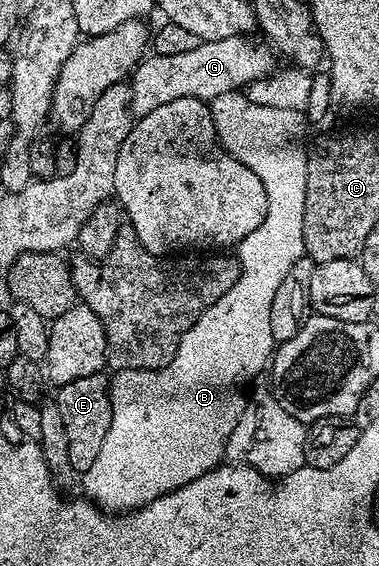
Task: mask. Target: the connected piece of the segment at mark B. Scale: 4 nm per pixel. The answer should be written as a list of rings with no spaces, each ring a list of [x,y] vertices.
[[[225,91],[225,95],[217,95],[209,104],[211,118],[215,124],[215,134],[218,135],[224,149],[227,149],[238,161],[245,163],[245,167],[249,167],[249,171],[253,171],[253,175],[257,175],[257,179],[261,179],[261,183],[265,187],[267,214],[261,223],[261,227],[257,227],[257,231],[245,235],[245,239],[239,242],[237,246],[237,260],[239,263],[237,283],[229,291],[225,291],[225,295],[221,295],[221,299],[217,299],[217,303],[213,307],[206,309],[197,319],[197,323],[193,323],[193,327],[189,331],[185,331],[174,359],[163,369],[120,369],[114,374],[115,381],[113,377],[113,384],[111,385],[111,406],[113,407],[115,419],[109,427],[109,435],[105,435],[105,443],[101,443],[101,455],[93,463],[93,467],[89,467],[89,471],[82,474],[81,489],[87,492],[84,494],[94,501],[100,509],[110,511],[115,515],[123,515],[128,511],[139,509],[142,505],[149,504],[153,499],[157,499],[171,491],[177,491],[181,487],[185,487],[187,483],[193,483],[193,479],[205,475],[210,469],[214,469],[216,465],[224,460],[227,451],[227,434],[237,427],[237,423],[243,414],[243,408],[248,403],[245,389],[243,393],[243,384],[251,380],[251,382],[254,382],[256,380],[254,377],[262,369],[264,372],[268,368],[273,357],[273,342],[269,331],[269,307],[273,307],[273,295],[277,295],[277,287],[281,287],[281,279],[285,279],[289,267],[293,267],[293,263],[297,263],[297,259],[301,259],[305,255],[303,251],[303,220],[305,219],[305,183],[307,182],[307,154],[309,149],[306,144],[303,146],[304,122],[301,120],[300,114],[293,110],[261,107],[260,104],[253,103],[252,100],[247,98],[243,91]]]

